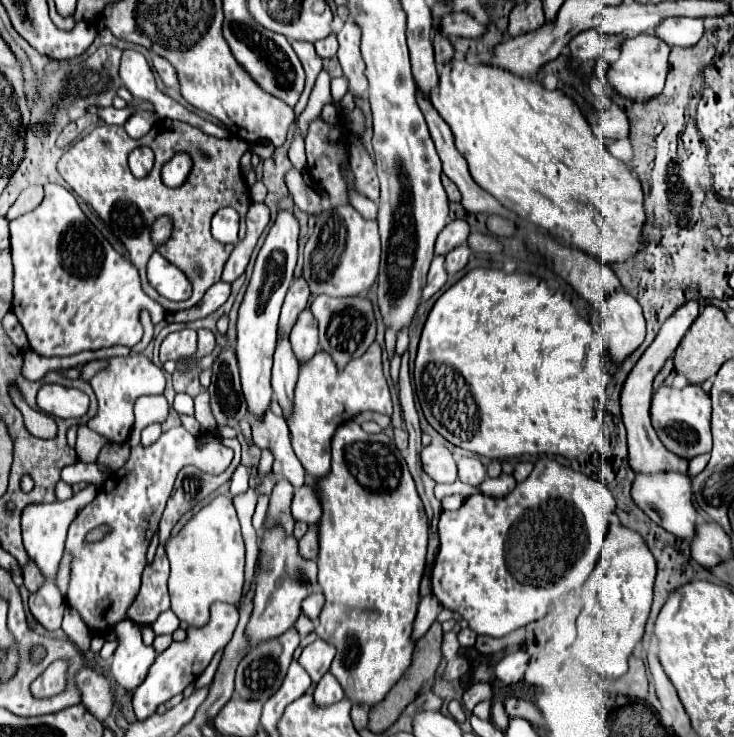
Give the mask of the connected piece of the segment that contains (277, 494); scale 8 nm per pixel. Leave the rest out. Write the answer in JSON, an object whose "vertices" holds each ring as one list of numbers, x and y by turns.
{"vertices":[[279,479,273,493,271,493,271,501,269,501,269,521,267,523,275,523,279,521,287,533,293,533,293,525,295,519,291,515,291,497,293,497,293,485,287,479]]}

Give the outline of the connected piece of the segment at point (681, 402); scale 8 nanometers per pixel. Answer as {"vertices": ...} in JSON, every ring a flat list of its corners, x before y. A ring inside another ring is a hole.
{"vertices":[[687,385,683,389,659,387,651,401,651,421,661,443,683,459,693,459,703,453,711,453,711,397,699,385]]}

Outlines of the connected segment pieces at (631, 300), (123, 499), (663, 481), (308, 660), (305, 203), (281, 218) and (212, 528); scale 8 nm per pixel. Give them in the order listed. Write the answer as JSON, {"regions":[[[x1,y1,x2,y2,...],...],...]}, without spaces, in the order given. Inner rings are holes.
{"regions":[[[617,289,615,293,609,293,607,299,603,301,603,305,597,305,595,307,599,311,599,317,601,317,601,323,603,323,603,329,607,333,607,347,609,347,609,353,613,357,613,361,623,361,629,353,633,353,645,339,645,317,643,317,643,311,641,311,641,305,637,303,637,299,627,293,625,289]],[[173,427,151,447,133,447,129,461,109,475,97,497,73,519,65,543,65,551,73,555,67,603,81,613,91,631,105,633,125,619,125,611,139,591,141,573,147,565,147,547,157,531,179,469,195,465,209,475,219,475,229,467,233,451,221,443,219,435,207,433,201,449,197,443,199,437,191,435,185,427],[99,525,109,525,111,533,99,543,87,545,85,535]],[[655,473,655,475,635,475,635,483,631,489,631,495,635,503,647,513,651,521,667,529,669,533,675,533,677,537,683,537,687,541,693,541,695,537,695,525,697,525,697,511,691,501,691,483,681,473]],[[315,639,311,645,307,645,303,649,299,663,311,675,313,685,317,685,319,679,329,671,333,657,335,657,335,647,325,643,323,639]],[[291,169,287,175,285,175,285,181,287,181,287,187,289,187,289,193,293,195,295,199,295,205,305,211,307,215,317,215,317,213,323,213,323,205,321,205,321,197,315,189,307,187,301,173,297,169]],[[281,209,277,213,275,225,269,229,267,239,257,255,251,283,247,287,243,305,239,309,235,353,239,361,241,385,249,405,249,413,255,415,257,419,265,417,273,397,271,367,273,367,273,353,277,343,277,323,279,323,279,313,281,313,287,289,293,281,293,271,297,265,297,243,299,243,299,221,291,209]],[[217,495,209,505,195,513,175,537,169,537,165,553,171,563,171,609,179,621,185,621,193,627,205,625,209,621,211,603,237,603,241,597,245,581,245,543,233,501,227,495]]]}

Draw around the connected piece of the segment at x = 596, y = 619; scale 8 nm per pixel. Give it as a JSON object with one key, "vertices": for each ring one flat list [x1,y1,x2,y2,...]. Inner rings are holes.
{"vertices":[[611,525,601,559,581,589,583,609,577,617,577,639,573,643,575,657,601,677,617,679,627,671,627,659,643,637,651,609,655,571,655,557,643,537,635,529]]}

